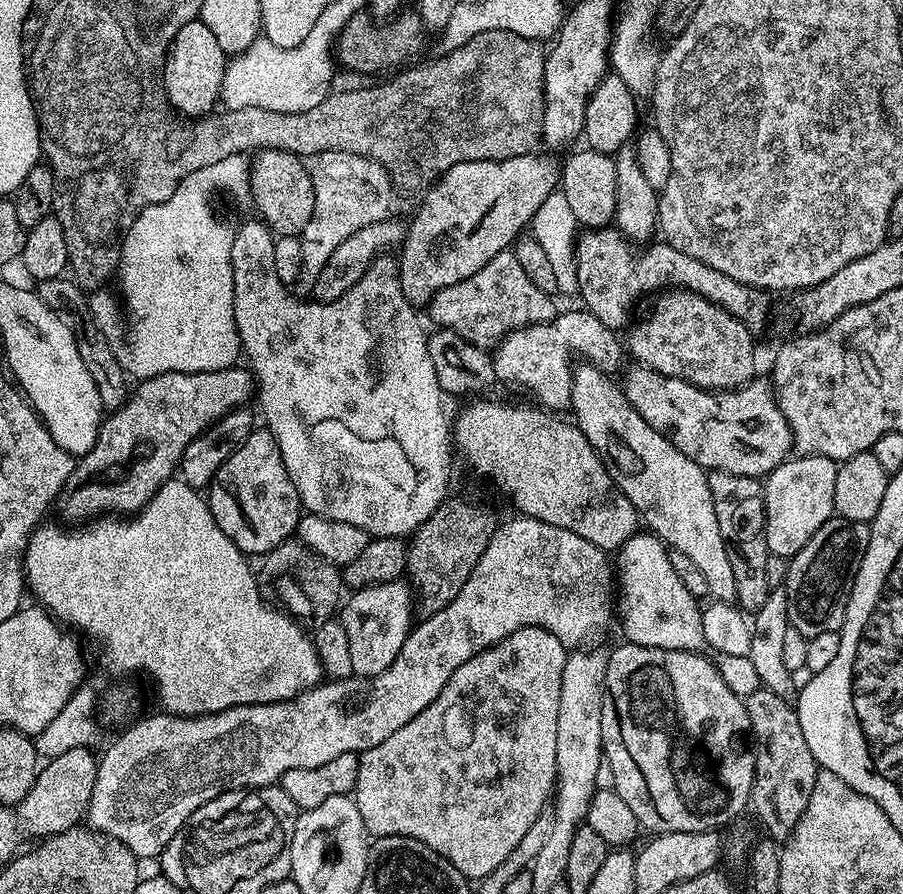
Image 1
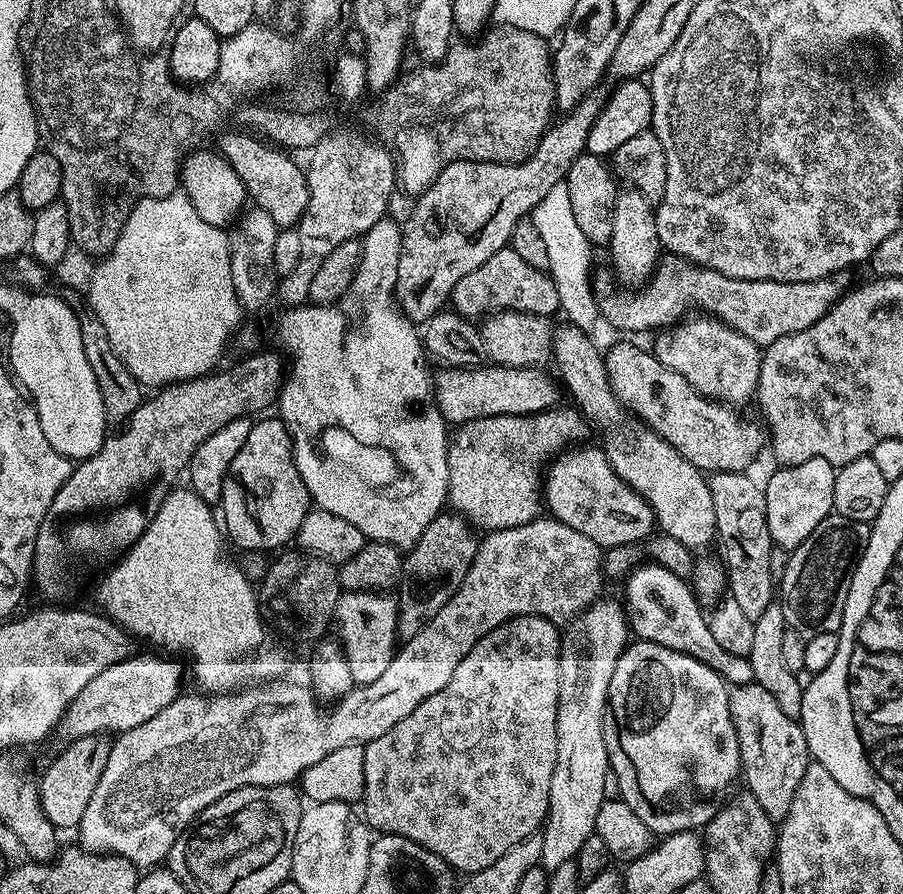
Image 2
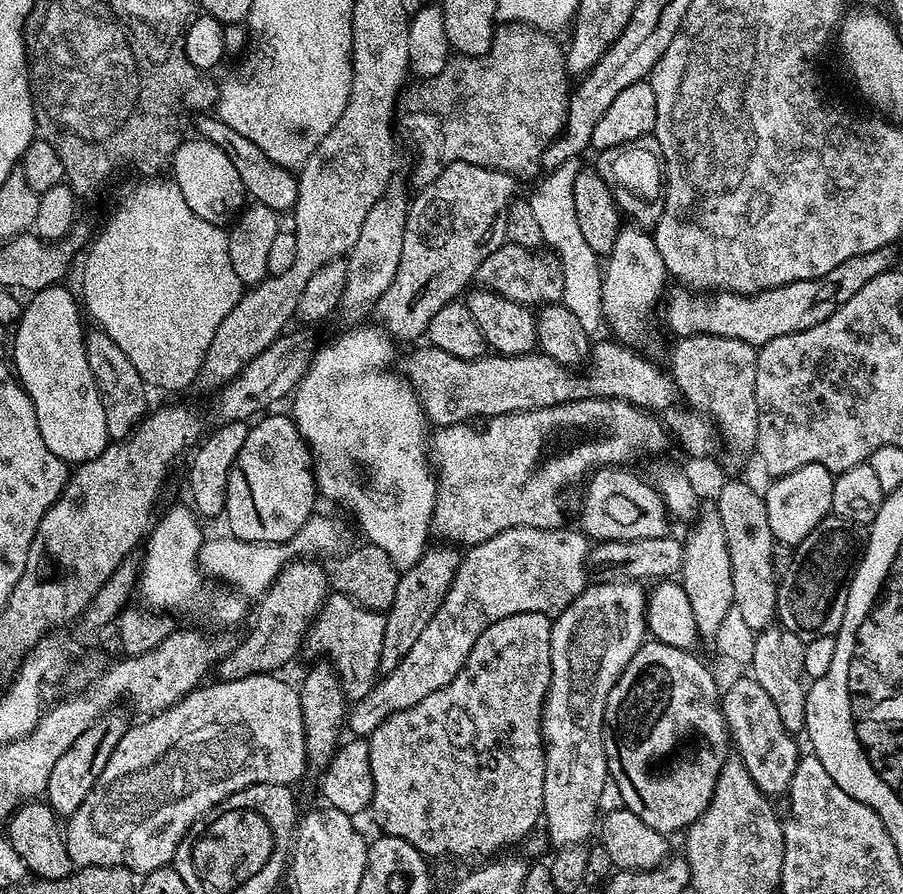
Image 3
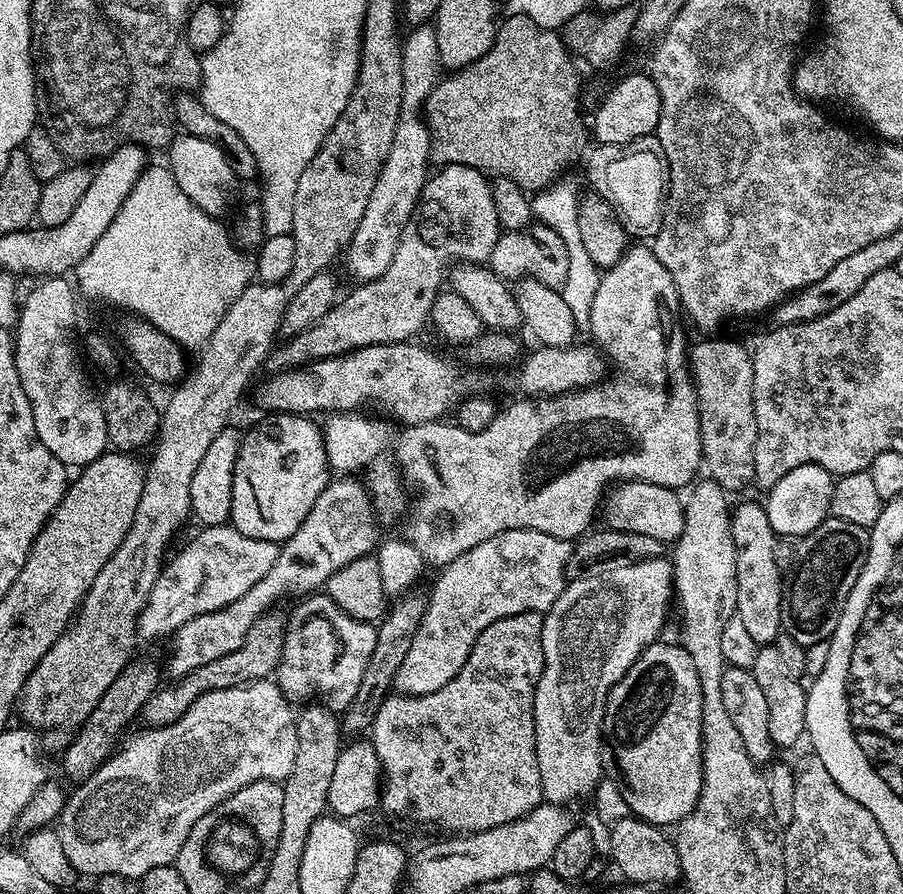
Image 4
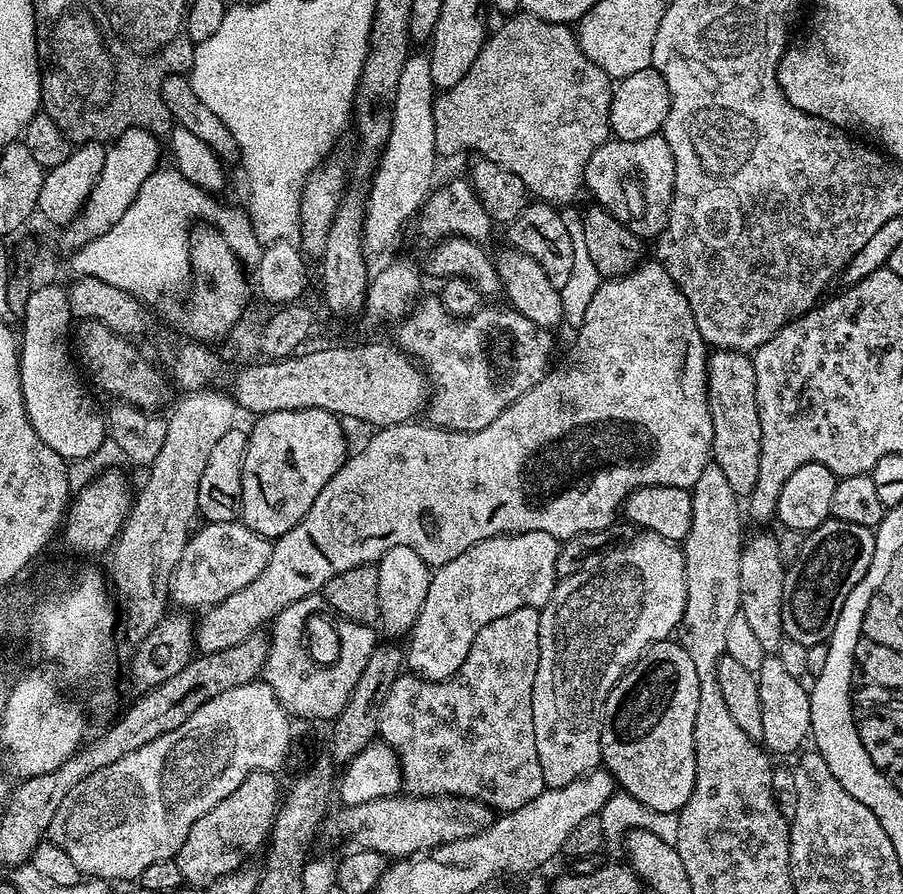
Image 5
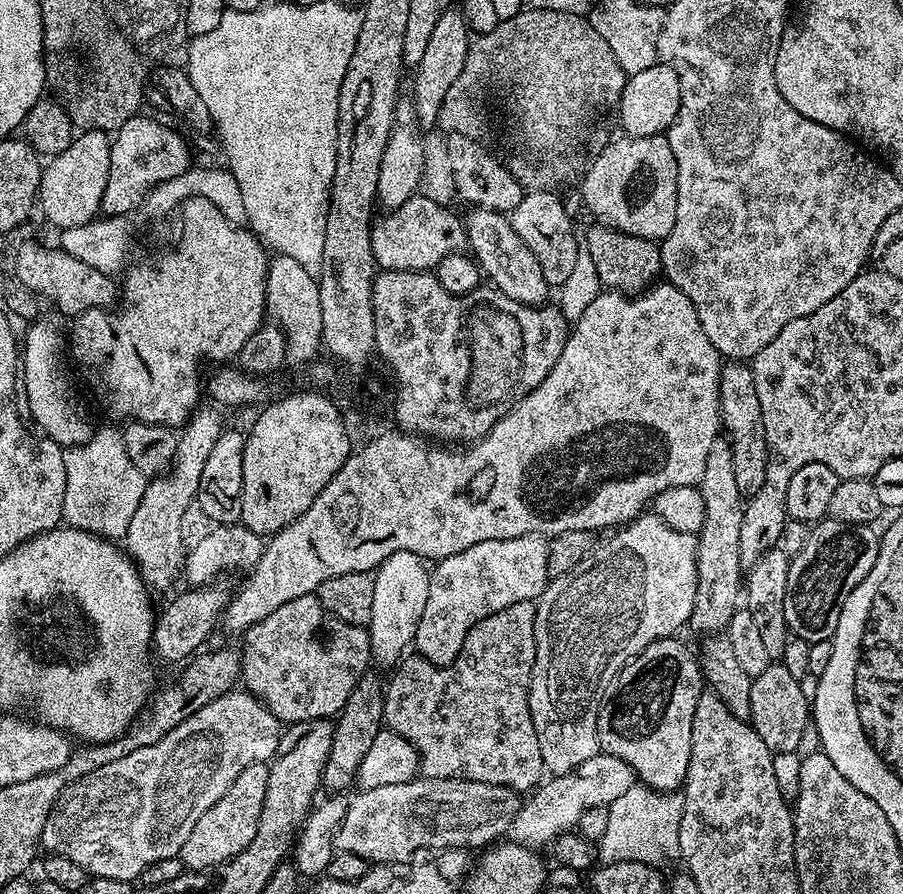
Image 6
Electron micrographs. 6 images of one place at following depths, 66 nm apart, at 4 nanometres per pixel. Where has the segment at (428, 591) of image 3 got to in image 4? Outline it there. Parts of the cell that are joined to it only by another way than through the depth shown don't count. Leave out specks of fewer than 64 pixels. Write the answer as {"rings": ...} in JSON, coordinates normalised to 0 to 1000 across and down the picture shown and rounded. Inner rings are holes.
{"rings":[[[457,660],[440,670],[425,686],[424,694],[420,695],[416,705],[414,727],[410,732],[410,740],[401,754],[401,763],[396,767],[396,776],[392,776],[392,785],[379,798],[379,814],[382,820],[403,821],[411,815],[414,803],[423,790],[423,785],[435,773],[441,749],[445,749],[445,739],[458,718],[458,709],[463,709],[463,700],[470,690],[474,677],[468,666]]]}

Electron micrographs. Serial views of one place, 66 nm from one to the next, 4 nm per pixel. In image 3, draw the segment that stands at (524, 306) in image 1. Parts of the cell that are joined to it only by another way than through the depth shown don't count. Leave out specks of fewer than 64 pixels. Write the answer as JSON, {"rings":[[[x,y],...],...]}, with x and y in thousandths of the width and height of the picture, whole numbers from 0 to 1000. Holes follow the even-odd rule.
{"rings":[[[557,272],[534,298],[529,298],[525,313],[533,322],[540,322],[556,333],[565,333],[581,342],[601,342],[623,337],[622,302],[620,292],[610,285],[597,286],[597,281],[579,277],[573,273]]]}

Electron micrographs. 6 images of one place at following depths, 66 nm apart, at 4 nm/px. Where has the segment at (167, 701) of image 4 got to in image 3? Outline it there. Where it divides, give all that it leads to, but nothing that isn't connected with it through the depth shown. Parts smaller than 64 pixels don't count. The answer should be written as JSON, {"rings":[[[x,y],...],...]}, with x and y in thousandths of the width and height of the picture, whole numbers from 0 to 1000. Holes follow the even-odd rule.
{"rings":[[[328,624],[306,641],[297,659],[287,668],[285,676],[288,677],[283,680],[275,713],[267,715],[257,730],[244,738],[243,760],[267,761],[274,756],[306,754],[331,732],[332,719],[338,719],[341,704],[365,666],[363,642],[360,632],[354,631],[358,630]]]}

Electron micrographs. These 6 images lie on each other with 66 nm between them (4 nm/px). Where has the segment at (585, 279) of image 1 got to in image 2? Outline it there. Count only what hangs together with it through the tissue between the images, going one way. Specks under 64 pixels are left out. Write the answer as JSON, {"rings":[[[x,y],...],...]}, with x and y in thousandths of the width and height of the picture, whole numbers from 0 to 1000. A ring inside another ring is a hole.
{"rings":[[[743,284],[730,287],[722,308],[708,324],[688,324],[680,317],[679,305],[671,302],[661,301],[657,305],[660,339],[668,361],[683,367],[687,374],[718,371],[721,367],[734,369],[772,349],[792,353],[804,365],[817,369],[817,374],[826,374],[826,378],[831,378],[831,383],[835,383],[843,391],[862,383],[862,378],[901,365],[901,360],[919,348],[946,318],[945,305],[939,302],[925,304],[915,311],[884,315],[808,311],[804,306],[795,306],[795,302],[779,300],[760,289]]]}

